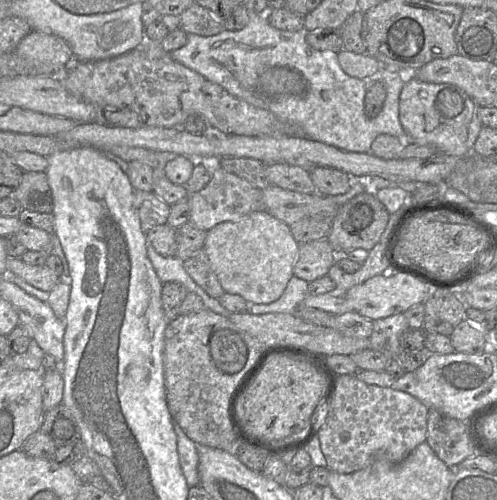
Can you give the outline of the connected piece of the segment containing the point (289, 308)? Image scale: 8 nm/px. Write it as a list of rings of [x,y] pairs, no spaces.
[[[293,275],[279,299],[269,304],[250,304],[249,312],[255,315],[266,313],[295,314],[303,300],[310,295],[308,285],[307,281]]]

